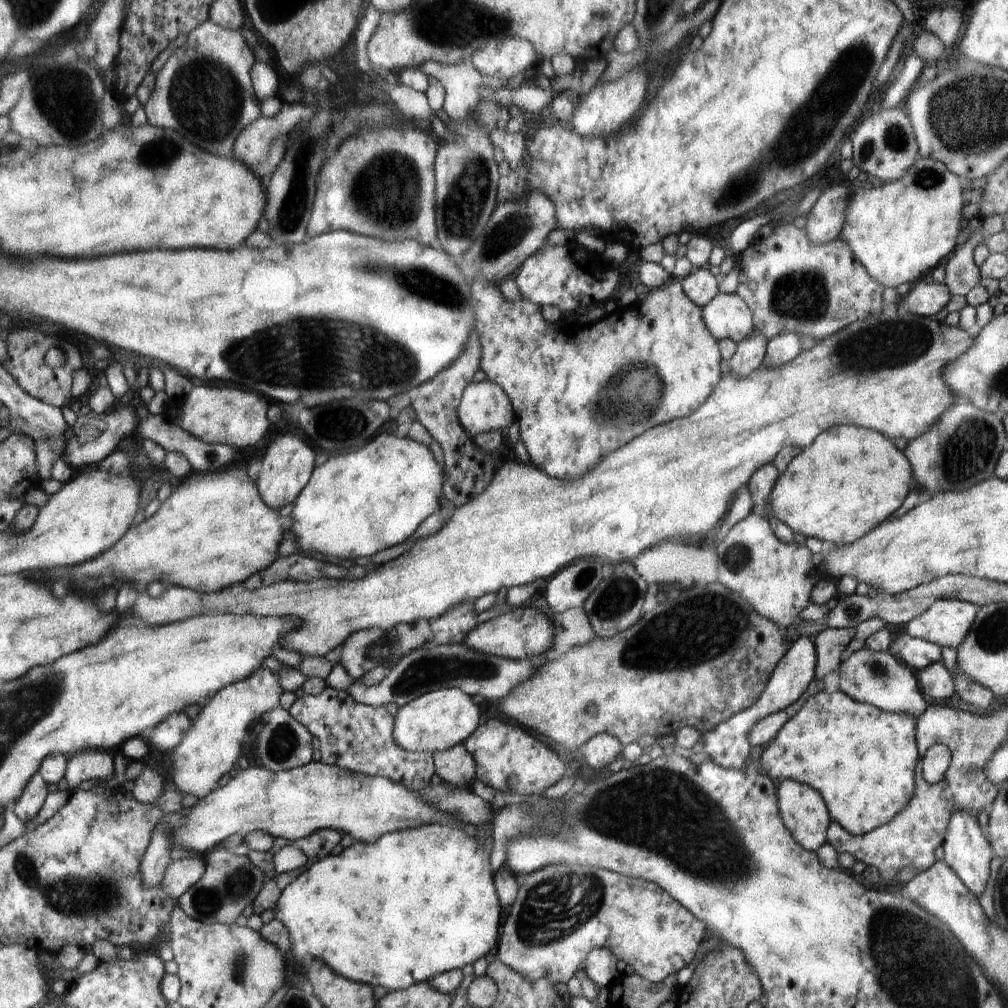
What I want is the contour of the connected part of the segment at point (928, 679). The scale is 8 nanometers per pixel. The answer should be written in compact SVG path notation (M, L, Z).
M942 660L924 668L919 674L926 695L934 700L946 700L955 692L955 684Z

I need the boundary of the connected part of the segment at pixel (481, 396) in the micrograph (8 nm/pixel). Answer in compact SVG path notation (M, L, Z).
M491 380L468 383L458 415L463 428L472 438L488 431L501 432L517 423L511 397Z

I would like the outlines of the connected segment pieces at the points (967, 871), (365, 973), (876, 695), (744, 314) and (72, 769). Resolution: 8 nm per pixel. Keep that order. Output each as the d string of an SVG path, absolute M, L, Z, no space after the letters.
M959 809L953 813L948 823L946 839L942 844L943 860L977 897L984 894L984 888L986 888L986 882L990 876L990 860L992 860L990 845L984 838L984 832L980 830L976 817L960 812Z
M440 823L425 824L414 830L396 831L394 834L384 836L384 840L378 840L376 844L355 841L349 848L338 849L309 867L305 867L302 874L286 885L272 911L274 919L281 920L281 923L286 925L291 938L291 950L298 962L301 963L310 954L314 959L323 960L336 973L347 977L348 980L369 984L372 987L382 986L388 991L397 991L413 984L430 982L436 975L461 970L466 964L474 964L478 958L486 957L486 954L496 946L496 930L500 924L498 894L494 888L490 854L484 847L484 842L466 834L464 828L456 828L456 825L442 826Z
M864 646L856 652L845 656L839 666L840 687L842 692L847 693L852 700L875 705L876 708L889 713L906 713L916 717L926 711L926 702L920 694L916 692L916 678L912 674L910 667L900 664L892 653L874 652Z
M720 293L702 309L707 328L718 341L732 339L738 344L756 332L751 308L736 293Z
M87 750L81 752L69 762L66 776L68 788L74 794L84 780L98 780L98 782L113 780L115 770L114 755L112 756L110 751Z

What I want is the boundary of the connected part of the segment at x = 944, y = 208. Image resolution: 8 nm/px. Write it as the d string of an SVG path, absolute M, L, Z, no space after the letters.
M930 157L917 160L903 179L884 183L878 188L856 182L847 208L847 223L840 239L844 239L854 256L864 265L870 275L885 287L897 287L904 282L917 282L928 270L932 270L942 258L946 258L954 246L960 232L962 220L962 186L958 175L951 169Z

